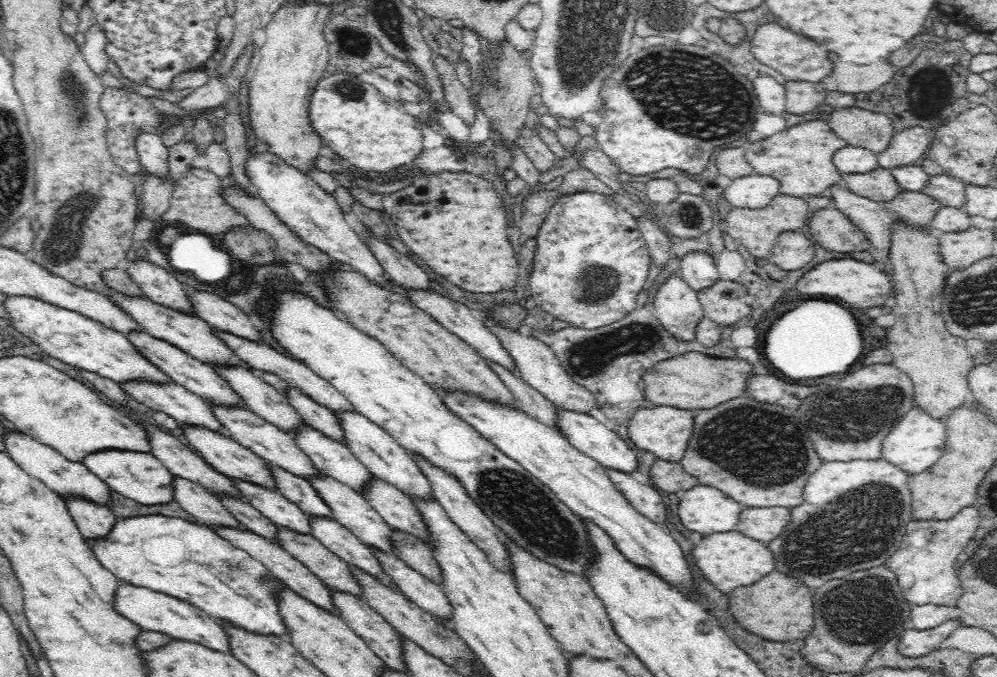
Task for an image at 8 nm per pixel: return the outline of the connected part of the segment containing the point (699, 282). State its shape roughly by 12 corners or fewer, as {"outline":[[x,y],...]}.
{"outline":[[686,254],[676,276],[696,292],[719,281],[714,257]]}

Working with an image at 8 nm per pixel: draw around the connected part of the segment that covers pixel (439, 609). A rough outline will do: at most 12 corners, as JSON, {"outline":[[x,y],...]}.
{"outline":[[375,551],[394,587],[439,620],[452,603],[441,585],[398,558]]}

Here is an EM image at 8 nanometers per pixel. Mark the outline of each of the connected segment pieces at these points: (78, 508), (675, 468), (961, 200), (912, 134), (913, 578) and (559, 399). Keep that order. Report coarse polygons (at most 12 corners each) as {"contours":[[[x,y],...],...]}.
{"contours":[[[66,502],[88,540],[102,540],[116,524],[104,506]],[[658,457],[644,478],[670,494],[698,483],[679,462]],[[930,176],[922,192],[941,207],[961,209],[965,204],[961,179]],[[908,127],[877,153],[880,167],[906,166],[924,156],[931,132]],[[976,505],[908,520],[888,558],[908,602],[957,604]],[[484,324],[517,374],[557,409],[589,414],[596,395],[536,337]]]}

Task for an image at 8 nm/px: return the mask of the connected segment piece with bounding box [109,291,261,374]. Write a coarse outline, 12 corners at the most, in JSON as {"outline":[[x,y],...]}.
{"outline":[[109,294],[146,333],[209,365],[261,373],[203,318]]}

